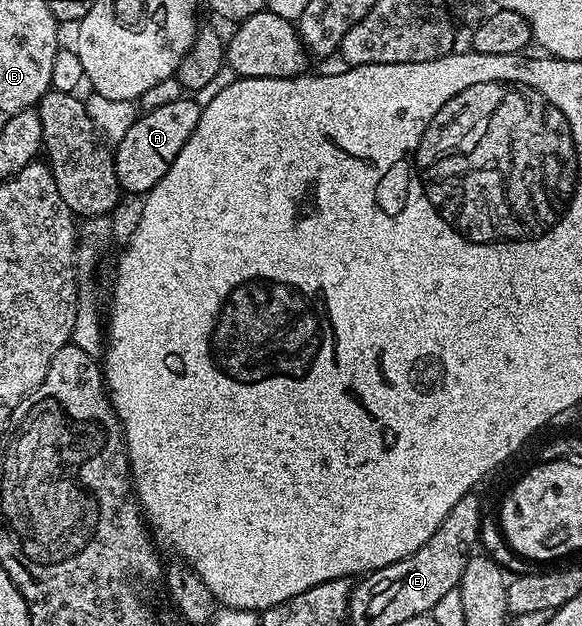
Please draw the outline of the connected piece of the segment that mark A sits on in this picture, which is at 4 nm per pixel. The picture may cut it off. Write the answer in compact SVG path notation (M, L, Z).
M183 95L175 99L175 103L167 103L167 107L155 107L142 112L135 123L131 123L131 131L116 142L113 153L113 166L117 172L117 183L126 194L149 193L167 175L169 165L175 163L175 155L183 151L183 143L191 135L191 131L199 128L202 108L196 100Z

